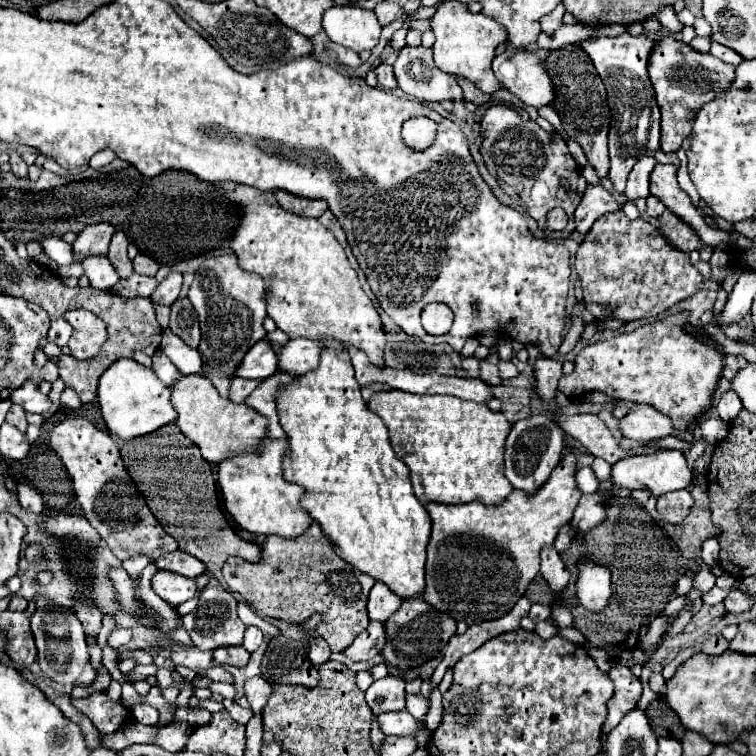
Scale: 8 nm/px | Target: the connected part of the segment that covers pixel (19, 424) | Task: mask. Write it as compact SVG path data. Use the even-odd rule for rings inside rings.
M13 404L11 410L7 412L7 418L5 418L9 424L13 424L15 428L19 428L21 432L27 430L27 420L25 420L25 410L19 406L19 404Z

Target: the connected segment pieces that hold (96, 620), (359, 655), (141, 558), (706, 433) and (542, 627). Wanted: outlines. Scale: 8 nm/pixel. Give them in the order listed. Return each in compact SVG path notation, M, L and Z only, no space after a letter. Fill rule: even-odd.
M77 600L75 604L75 616L81 620L83 630L87 638L97 638L101 630L101 610L93 606L91 602Z
M371 622L369 628L365 632L361 632L353 640L351 648L347 648L347 652L343 652L343 654L355 662L367 662L379 654L383 644L385 644L385 626Z
M139 555L123 561L122 567L132 578L137 578L149 563L150 558L147 555Z
M709 418L700 424L701 438L710 444L717 444L724 439L730 424L721 419Z
M545 620L545 622L539 622L537 626L535 626L535 632L541 636L541 638L553 638L553 636L557 636L559 634L559 626L555 624L555 622L551 622L551 620Z

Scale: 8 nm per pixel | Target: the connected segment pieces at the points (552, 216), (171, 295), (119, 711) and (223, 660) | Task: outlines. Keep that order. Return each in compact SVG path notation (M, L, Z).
M553 208L547 214L547 226L551 230L563 230L567 226L567 214L563 212L563 208Z
M171 272L157 288L155 292L149 296L153 304L163 304L163 306L171 306L181 292L181 284L183 284L183 276L179 272Z
M95 692L87 698L73 698L71 702L93 722L101 734L113 734L131 718L131 712L121 702L109 700L105 692Z
M239 646L239 648L215 648L213 658L219 664L229 664L235 668L243 668L249 662L249 654L245 652L243 646Z

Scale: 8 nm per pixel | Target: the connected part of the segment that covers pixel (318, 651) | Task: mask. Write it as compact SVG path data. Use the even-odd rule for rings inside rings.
M315 638L315 640L311 642L311 646L309 646L309 652L307 652L311 664L315 664L315 666L325 664L325 662L329 660L329 654L331 654L331 650L327 648L327 644L325 644L323 638Z

